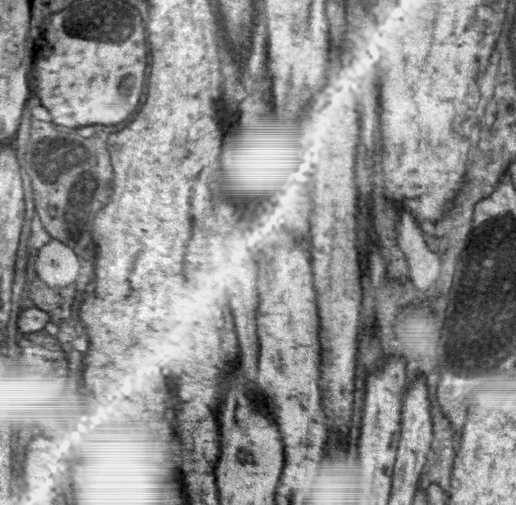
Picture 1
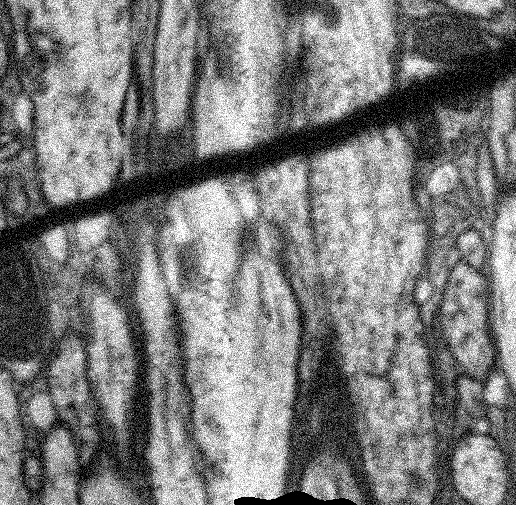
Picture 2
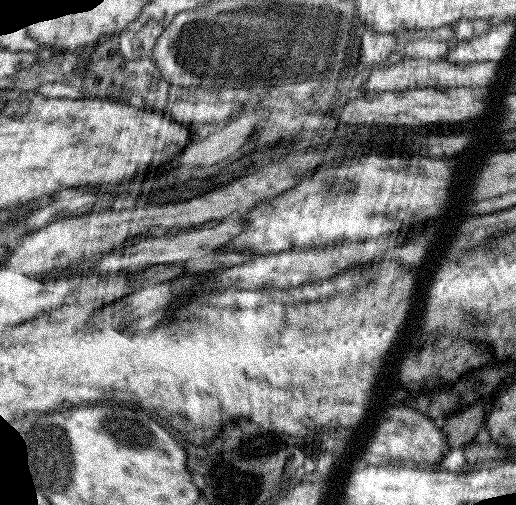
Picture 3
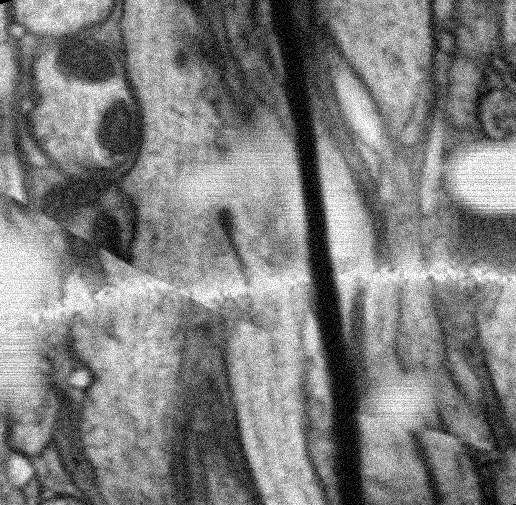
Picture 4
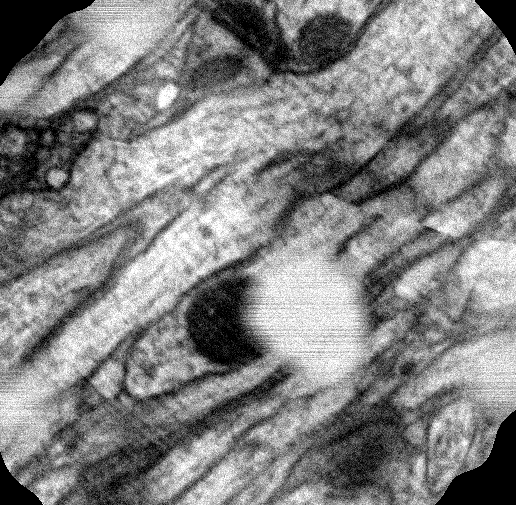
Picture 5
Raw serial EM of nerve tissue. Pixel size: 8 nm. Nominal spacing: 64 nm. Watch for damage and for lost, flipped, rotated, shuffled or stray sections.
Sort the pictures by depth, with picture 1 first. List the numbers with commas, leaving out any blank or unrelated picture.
1, 3, 2, 4, 5

